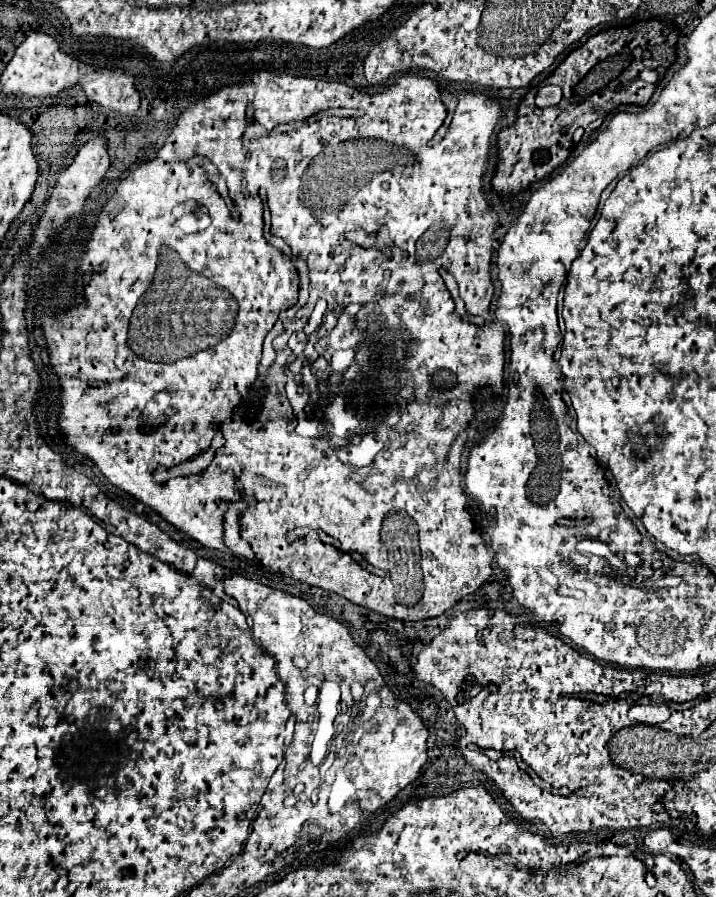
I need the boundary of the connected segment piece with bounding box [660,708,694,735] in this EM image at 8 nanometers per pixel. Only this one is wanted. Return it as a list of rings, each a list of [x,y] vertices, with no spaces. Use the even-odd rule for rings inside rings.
[[[692,708],[684,711],[676,711],[676,710],[670,710],[671,715],[668,720],[660,724],[660,728],[663,730],[668,730],[668,731],[674,731],[677,734],[684,735],[682,734],[682,726],[686,726],[684,724],[684,720],[688,722],[690,718],[692,718],[692,714],[690,712],[694,712]]]

